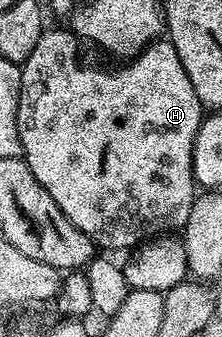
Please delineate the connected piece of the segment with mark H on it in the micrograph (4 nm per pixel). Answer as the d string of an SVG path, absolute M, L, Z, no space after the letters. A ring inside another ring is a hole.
M54 28L51 32L50 29L43 31L40 42L36 42L32 54L28 54L26 61L20 65L22 77L20 78L20 102L18 103L18 129L22 143L22 156L26 165L32 170L32 174L36 174L36 182L40 182L44 190L48 190L52 202L60 206L64 218L68 218L68 222L72 222L76 230L80 230L89 240L94 241L99 249L133 250L139 244L154 239L155 236L174 234L185 229L188 214L192 214L192 202L196 195L192 150L196 142L196 134L204 119L204 109L200 98L196 98L196 90L192 90L192 81L188 78L188 74L184 74L180 54L176 54L169 38L159 38L129 62L123 63L126 64L123 68L118 68L115 72L105 72L102 68L89 68L88 65L78 61L79 37L75 36L73 31L63 28Z

